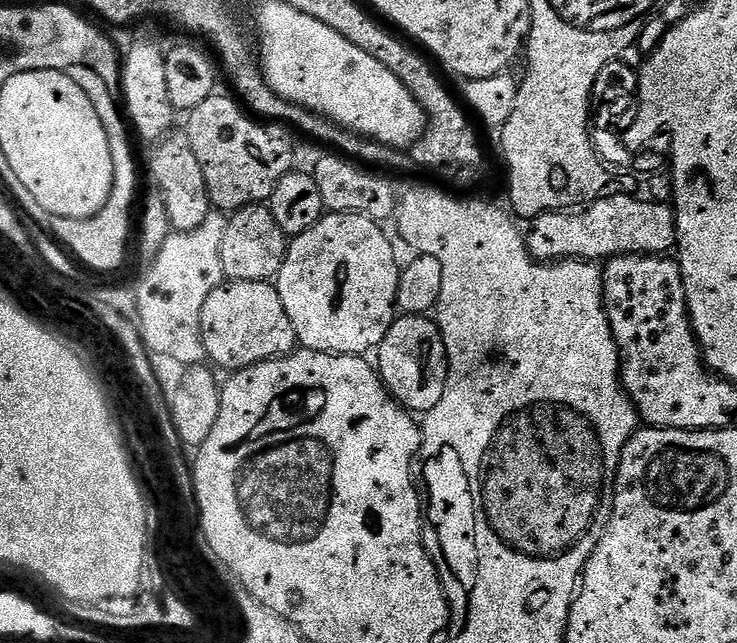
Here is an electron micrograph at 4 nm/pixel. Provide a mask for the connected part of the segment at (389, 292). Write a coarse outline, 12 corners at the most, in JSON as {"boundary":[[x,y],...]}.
{"boundary":[[333,212],[275,278],[300,348],[375,353],[402,264],[383,227]]}

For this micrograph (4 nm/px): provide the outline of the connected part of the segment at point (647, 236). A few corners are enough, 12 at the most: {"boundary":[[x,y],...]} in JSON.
{"boundary":[[601,195],[527,229],[536,262],[658,256],[668,202]]}

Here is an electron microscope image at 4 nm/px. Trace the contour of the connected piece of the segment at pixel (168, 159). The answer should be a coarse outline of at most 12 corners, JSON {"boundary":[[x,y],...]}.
{"boundary":[[187,131],[149,162],[172,230],[189,232],[214,205]]}

